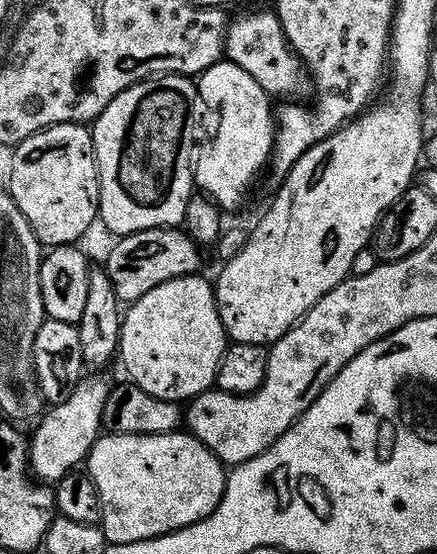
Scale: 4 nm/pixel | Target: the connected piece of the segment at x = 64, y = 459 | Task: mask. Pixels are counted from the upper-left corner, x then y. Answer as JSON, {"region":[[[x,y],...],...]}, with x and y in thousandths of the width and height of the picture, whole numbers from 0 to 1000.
{"region":[[[227,673],[185,681],[183,688],[160,708],[151,722],[126,727],[119,742],[103,745],[80,764],[82,778],[64,791],[64,838],[71,854],[94,872],[126,874],[140,863],[167,854],[174,841],[195,832],[211,803],[220,798],[233,776],[233,736],[243,729],[243,715],[252,702],[252,690],[227,682]]]}

